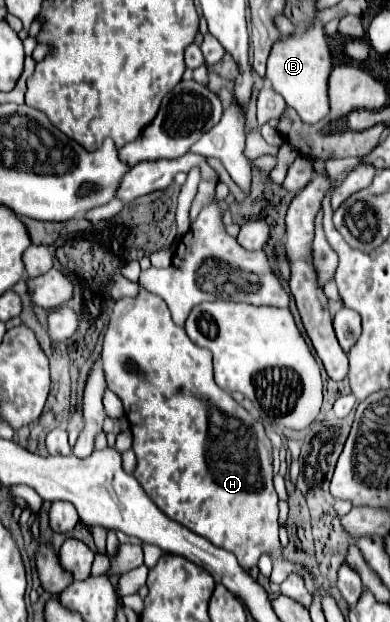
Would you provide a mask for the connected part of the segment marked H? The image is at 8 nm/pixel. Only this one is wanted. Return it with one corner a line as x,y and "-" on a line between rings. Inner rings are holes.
140,289
136,299
124,297
116,301
104,335
102,369
108,387
122,399
126,417
132,425
132,447
138,457
134,477
158,509
164,511
166,503
166,515
172,521
202,535
216,547
232,551
246,569
254,567
262,553
272,553
274,569
270,582
281,584
286,575
298,573
304,577
308,591
314,593
314,581
308,571
302,565
288,563
280,557
278,495
272,485
272,445
264,427
216,385
212,375
212,353
196,347
188,339
184,327
178,327
172,321
164,299

